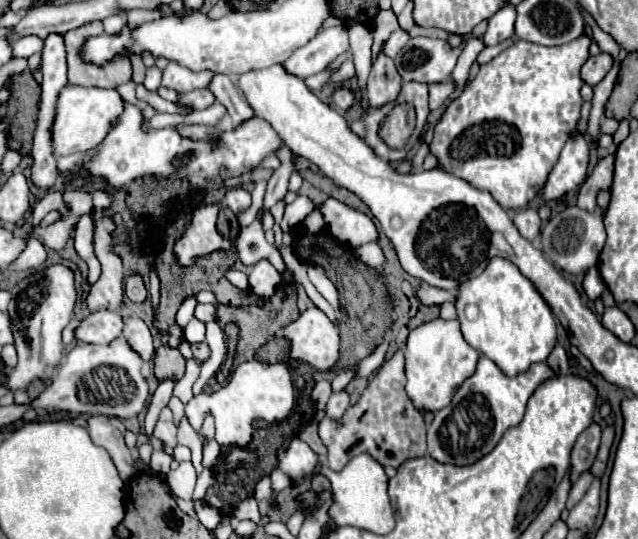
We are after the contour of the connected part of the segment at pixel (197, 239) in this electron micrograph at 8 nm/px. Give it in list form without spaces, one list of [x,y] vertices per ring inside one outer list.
[[[202,206],[200,210],[194,212],[192,222],[188,224],[184,236],[176,242],[174,252],[176,258],[182,266],[194,264],[198,256],[210,254],[214,250],[228,250],[230,242],[224,240],[216,232],[216,216],[218,216],[218,206]]]

